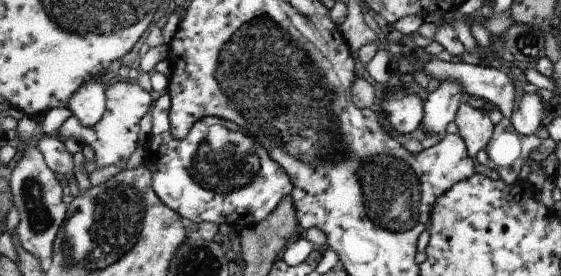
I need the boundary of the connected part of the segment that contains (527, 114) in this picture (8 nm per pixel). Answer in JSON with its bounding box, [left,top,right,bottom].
[509,91,544,135]

